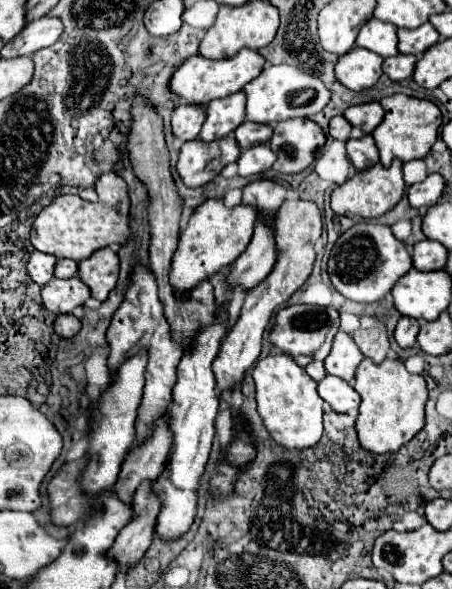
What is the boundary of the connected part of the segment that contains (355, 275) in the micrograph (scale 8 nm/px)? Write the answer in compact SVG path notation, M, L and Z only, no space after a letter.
M357 222L333 246L329 256L329 278L333 286L353 302L377 302L393 284L411 270L411 256L403 242L399 242L389 226Z

